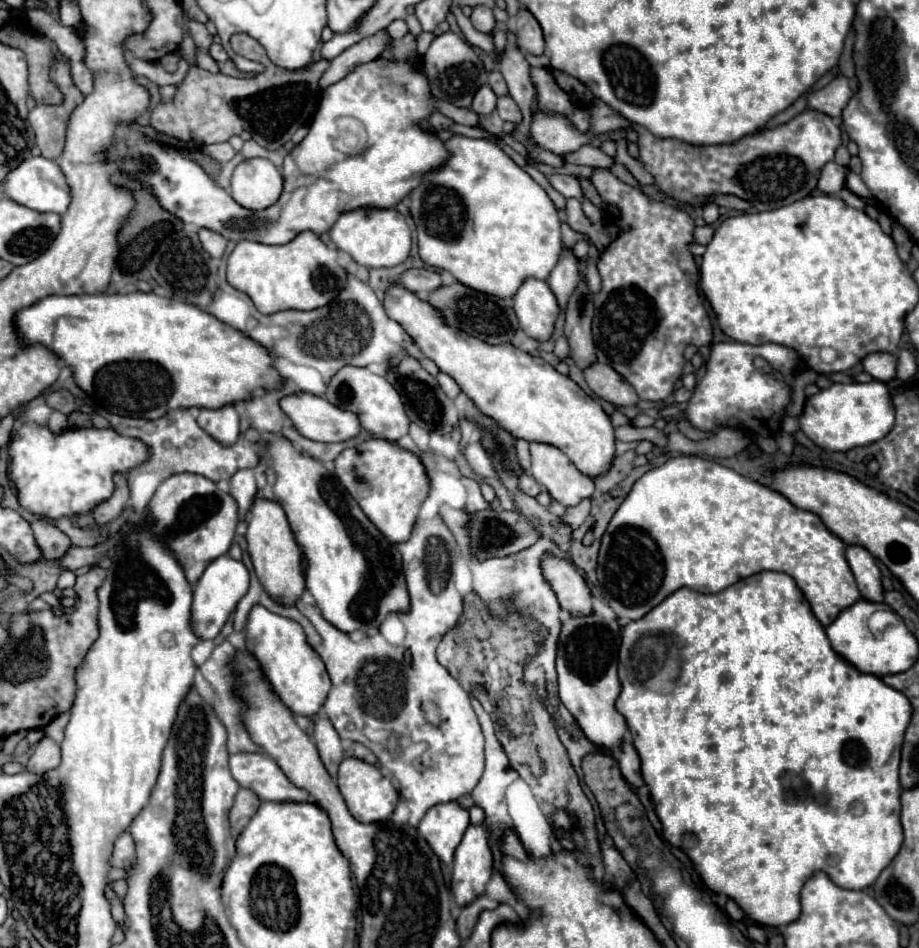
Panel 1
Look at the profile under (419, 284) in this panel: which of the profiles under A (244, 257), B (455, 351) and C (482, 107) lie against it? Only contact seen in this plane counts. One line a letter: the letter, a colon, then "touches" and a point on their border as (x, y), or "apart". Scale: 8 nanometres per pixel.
A: apart
B: touches (407, 288)
C: apart

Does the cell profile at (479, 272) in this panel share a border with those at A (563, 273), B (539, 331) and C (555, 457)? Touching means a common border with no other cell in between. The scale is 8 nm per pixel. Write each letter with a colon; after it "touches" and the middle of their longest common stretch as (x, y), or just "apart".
A: touches (555, 265)
B: touches (528, 278)
C: apart

